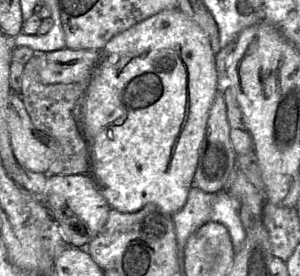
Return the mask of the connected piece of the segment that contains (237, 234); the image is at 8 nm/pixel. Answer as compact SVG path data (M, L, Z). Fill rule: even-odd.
M222 191L214 198L209 221L224 225L231 237L233 247L240 250L243 246L246 231L240 218L240 202L232 195Z

